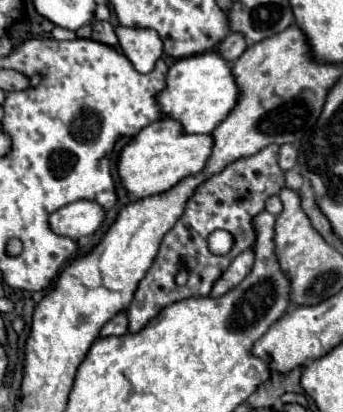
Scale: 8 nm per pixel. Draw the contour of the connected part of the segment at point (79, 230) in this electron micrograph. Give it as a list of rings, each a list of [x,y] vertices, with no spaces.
[[[78,200],[62,206],[50,216],[50,226],[56,234],[68,238],[82,238],[94,234],[106,218],[106,210],[92,200]]]

